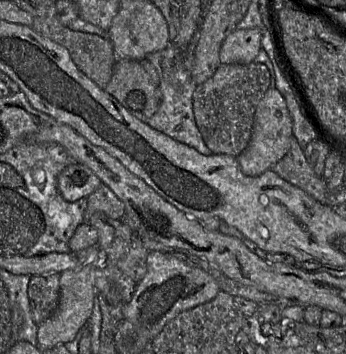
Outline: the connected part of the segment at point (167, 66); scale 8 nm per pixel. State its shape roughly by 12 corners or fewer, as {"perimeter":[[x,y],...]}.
{"perimeter":[[199,30],[139,62],[163,100],[146,124],[200,154],[191,72]]}

